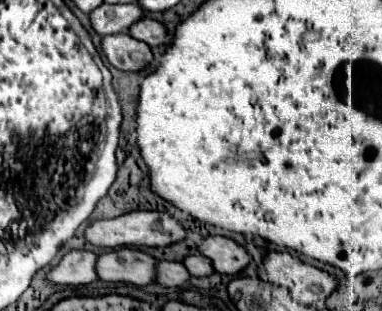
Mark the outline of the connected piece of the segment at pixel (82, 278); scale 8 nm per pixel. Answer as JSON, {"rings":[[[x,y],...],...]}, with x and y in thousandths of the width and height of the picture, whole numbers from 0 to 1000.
{"rings":[[[181,807],[149,859],[123,884],[134,910],[160,916],[228,916],[249,904],[249,833],[259,833],[243,807]]]}

